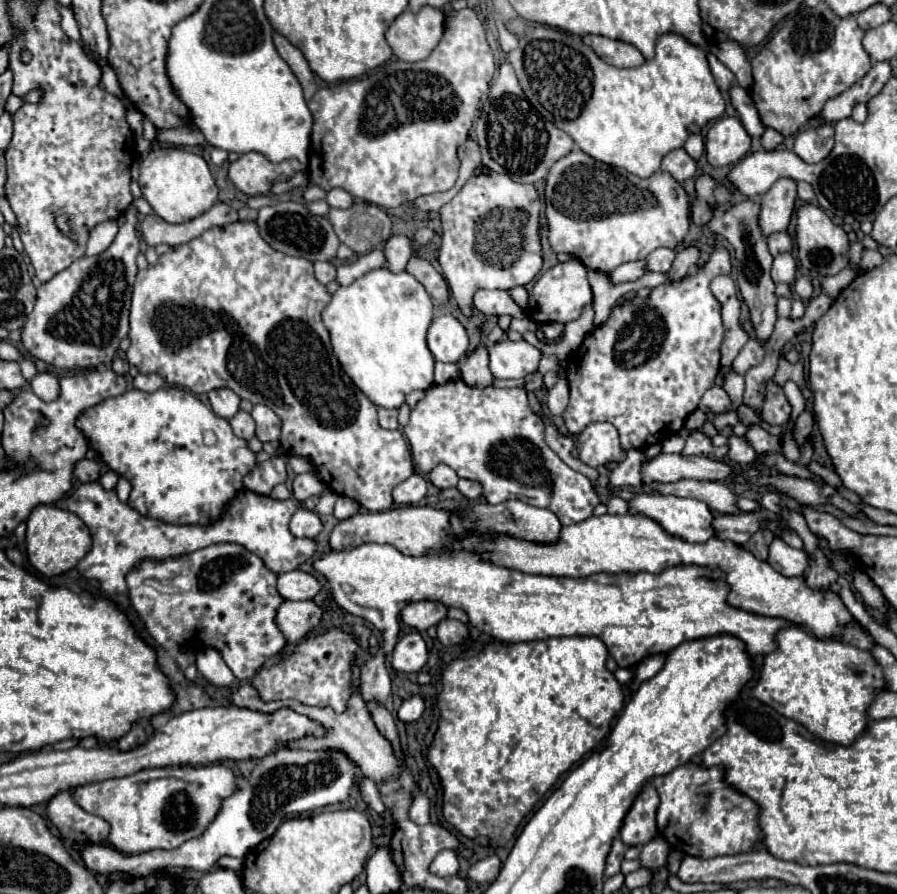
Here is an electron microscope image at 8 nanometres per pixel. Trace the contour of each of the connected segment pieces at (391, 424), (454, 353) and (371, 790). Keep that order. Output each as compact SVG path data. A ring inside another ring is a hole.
M379 407L379 425L383 429L399 429L399 423L397 423L397 409L385 409L385 407Z
M441 315L429 327L427 345L437 361L457 363L469 349L469 337L453 315Z
M363 777L363 779L359 781L359 789L361 789L363 799L371 805L371 809L373 809L373 811L377 811L377 815L381 815L381 817L383 817L383 813L385 813L385 805L381 803L381 797L379 797L379 791L377 791L375 783L373 783L371 779Z

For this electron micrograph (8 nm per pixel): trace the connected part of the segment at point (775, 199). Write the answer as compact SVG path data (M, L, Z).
M779 179L765 195L759 197L759 223L761 233L769 237L771 233L785 231L795 207L797 183L793 179Z

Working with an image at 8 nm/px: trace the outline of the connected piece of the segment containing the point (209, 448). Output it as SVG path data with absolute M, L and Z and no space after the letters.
M177 387L157 389L153 393L129 389L119 397L105 399L87 409L77 425L89 439L91 447L101 451L101 459L133 485L129 505L141 515L167 523L207 525L217 521L233 495L243 489L243 475L255 467L255 453L247 449L245 439L235 437L229 421L217 417L211 407L203 405L189 391Z

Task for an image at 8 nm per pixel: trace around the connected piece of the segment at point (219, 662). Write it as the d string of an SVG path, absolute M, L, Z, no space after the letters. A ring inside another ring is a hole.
M215 649L199 651L195 665L197 665L197 671L203 675L203 679L207 679L215 687L231 687L235 683L233 673L229 671L219 651Z

